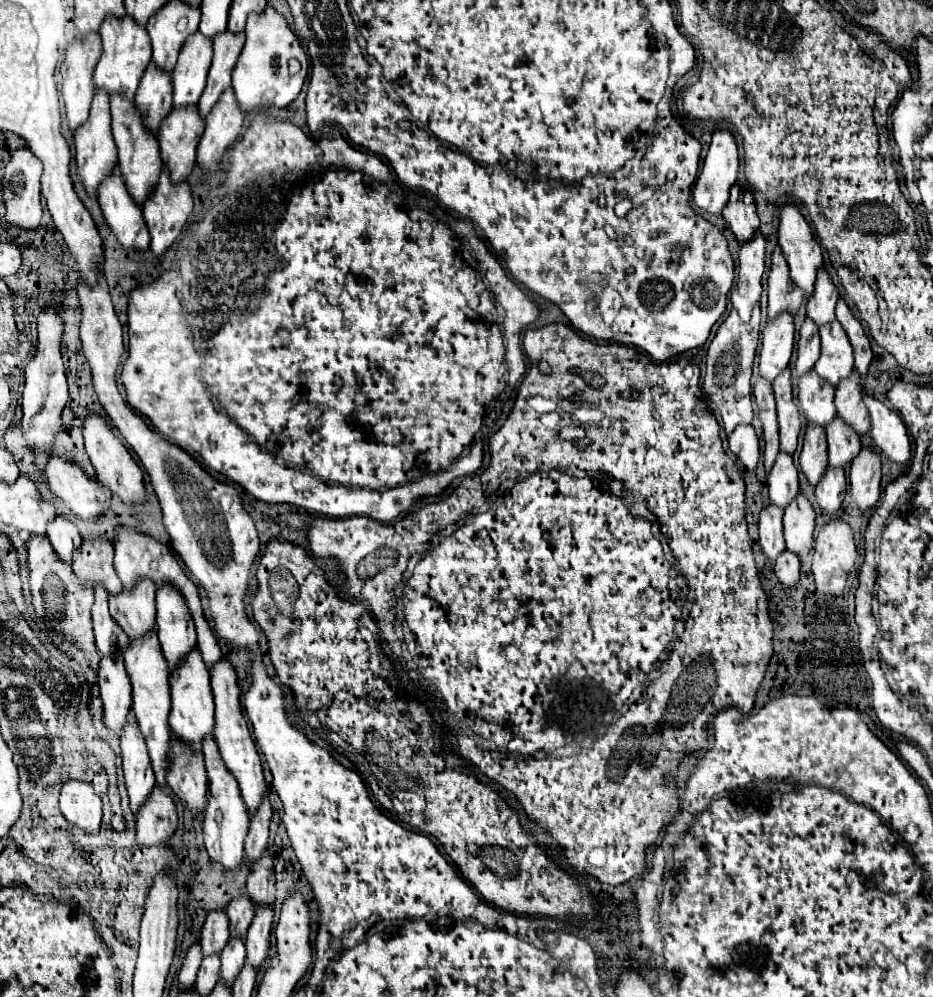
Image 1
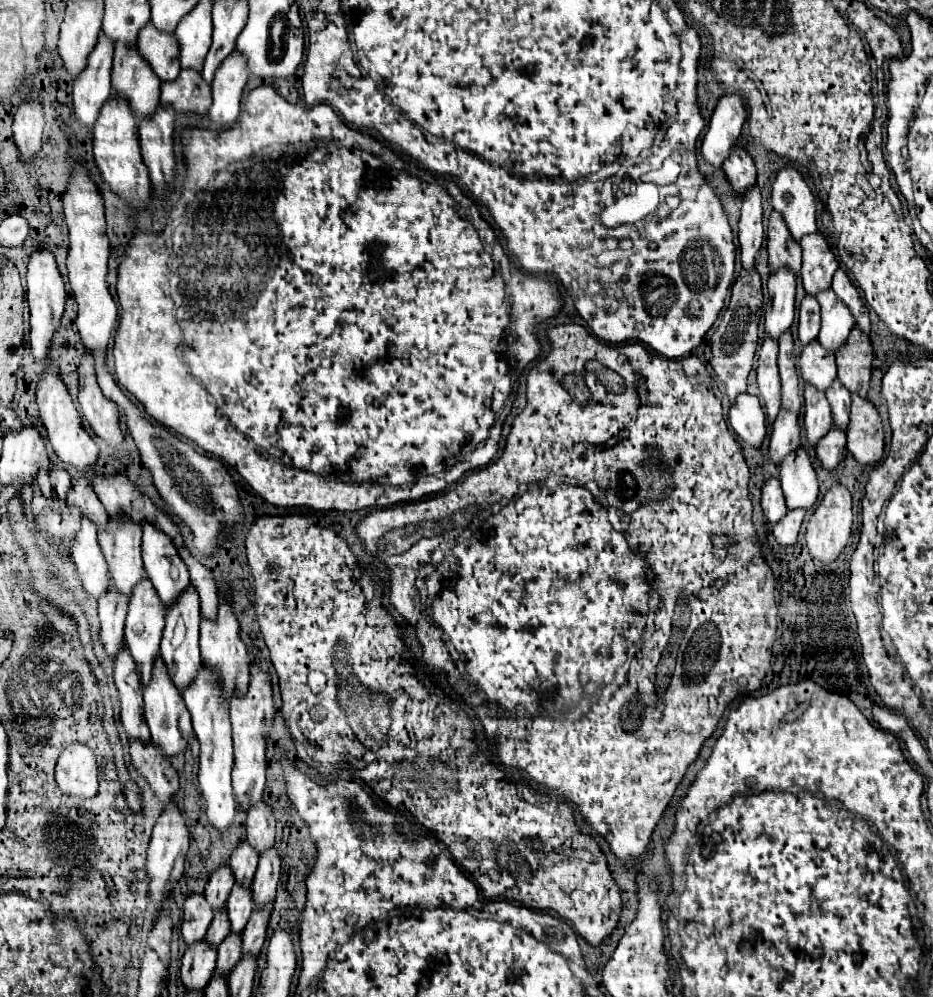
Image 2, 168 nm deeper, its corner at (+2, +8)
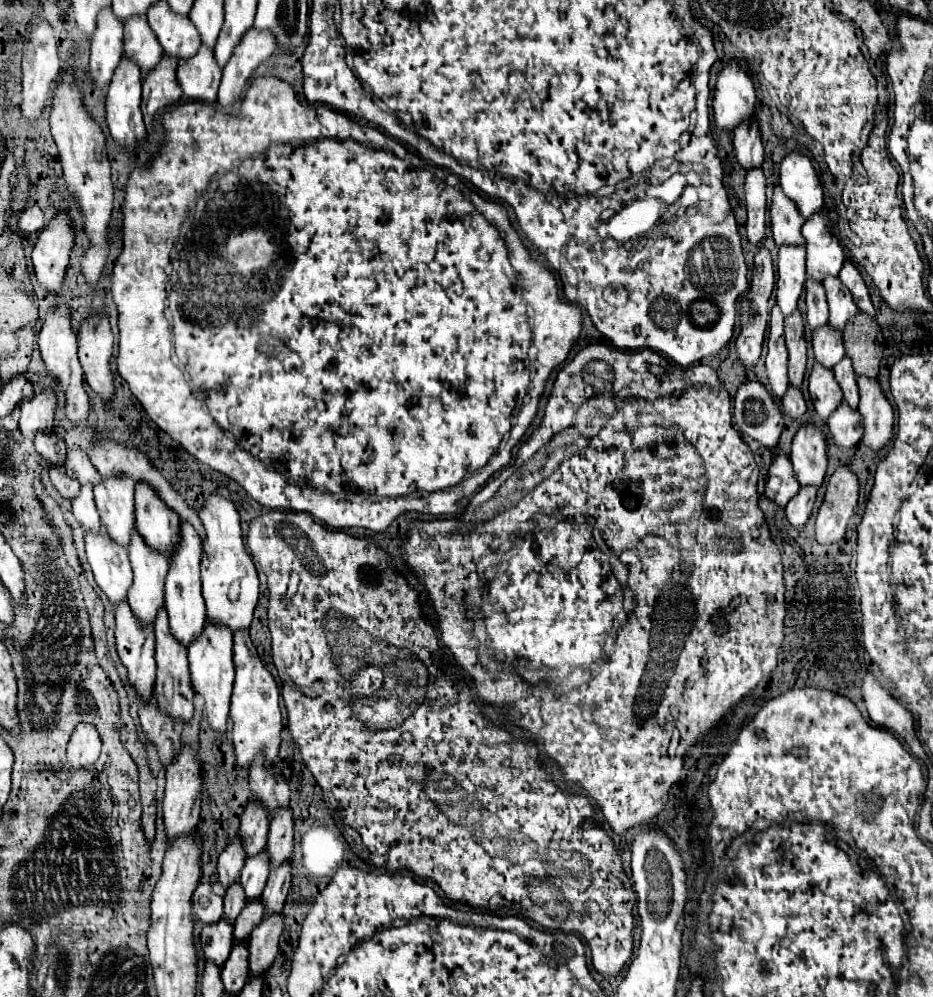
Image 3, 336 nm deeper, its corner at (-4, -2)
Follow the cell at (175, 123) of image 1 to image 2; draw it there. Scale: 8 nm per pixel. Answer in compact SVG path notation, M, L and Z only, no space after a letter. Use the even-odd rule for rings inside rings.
M181 70L177 80L161 84L161 106L201 118L211 106L211 86L205 84L201 74Z

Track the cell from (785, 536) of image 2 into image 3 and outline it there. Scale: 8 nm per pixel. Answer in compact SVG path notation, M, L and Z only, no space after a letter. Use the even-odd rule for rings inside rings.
M805 486L805 488L799 488L795 498L791 498L791 502L785 506L787 520L791 522L793 528L801 528L807 522L815 498L817 498L817 486L811 486L811 488Z

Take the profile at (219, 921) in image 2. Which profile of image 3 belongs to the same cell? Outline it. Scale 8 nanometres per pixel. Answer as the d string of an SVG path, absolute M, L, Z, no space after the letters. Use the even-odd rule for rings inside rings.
M235 882L235 886L231 886L231 890L227 890L227 894L225 894L225 914L223 914L223 918L233 924L235 918L239 916L239 912L243 910L245 902L247 902L247 896L243 894L243 886L239 886L239 882Z

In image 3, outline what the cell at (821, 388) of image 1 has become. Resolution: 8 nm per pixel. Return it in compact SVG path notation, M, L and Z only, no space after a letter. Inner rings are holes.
M821 326L819 330L813 330L811 344L815 360L827 368L833 368L845 356L843 334L841 330L831 330L831 326Z

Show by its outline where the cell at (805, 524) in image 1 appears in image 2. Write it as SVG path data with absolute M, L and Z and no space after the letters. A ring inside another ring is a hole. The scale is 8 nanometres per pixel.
M805 450L791 452L779 466L781 470L781 488L785 494L787 510L809 510L819 496L817 476L811 466L809 454Z

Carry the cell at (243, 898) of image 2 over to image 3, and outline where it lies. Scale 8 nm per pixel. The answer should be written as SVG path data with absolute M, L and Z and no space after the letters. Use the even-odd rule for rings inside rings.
M267 850L259 854L259 858L247 858L245 866L241 870L241 884L245 888L245 894L251 896L261 896L265 882L269 876L269 862L267 862Z

